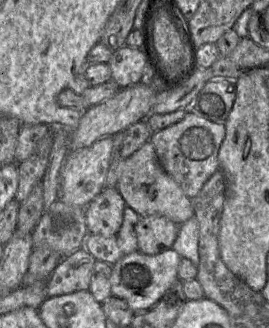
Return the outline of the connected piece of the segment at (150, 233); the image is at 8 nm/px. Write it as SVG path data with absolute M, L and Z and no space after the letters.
M164 216L140 217L136 225L138 251L158 255L172 249L179 226Z

